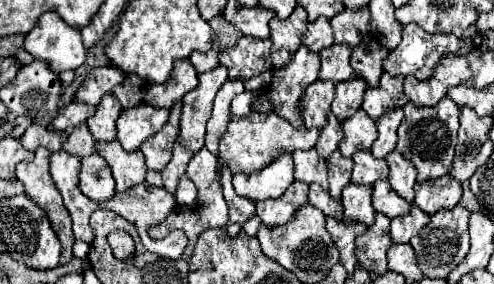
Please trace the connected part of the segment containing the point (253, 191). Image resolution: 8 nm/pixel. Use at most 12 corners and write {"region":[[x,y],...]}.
{"region":[[291,154],[257,176],[233,176],[233,188],[249,200],[279,198],[295,182]]}

